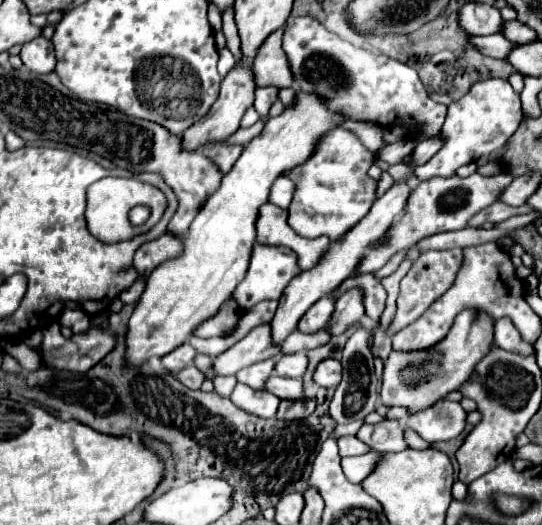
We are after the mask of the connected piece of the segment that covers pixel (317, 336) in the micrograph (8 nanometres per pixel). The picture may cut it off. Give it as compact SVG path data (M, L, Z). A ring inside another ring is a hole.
M322 329L320 333L314 333L314 335L304 335L300 331L294 331L292 337L288 337L288 341L284 341L282 345L282 355L288 355L288 353L298 353L298 351L310 351L314 347L320 347L324 343L328 343L330 335L326 329Z

